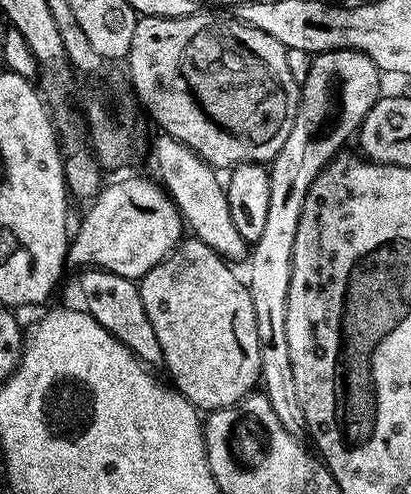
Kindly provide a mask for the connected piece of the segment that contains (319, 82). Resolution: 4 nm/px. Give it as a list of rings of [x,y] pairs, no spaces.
[[[329,50],[313,59],[308,78],[300,85],[298,111],[292,124],[292,132],[288,132],[288,140],[284,140],[284,148],[280,148],[273,162],[269,163],[270,187],[268,188],[268,217],[264,223],[264,233],[260,240],[252,244],[248,254],[250,262],[250,278],[248,285],[252,296],[252,308],[256,308],[256,336],[260,339],[260,379],[264,387],[266,399],[280,416],[280,424],[292,437],[302,440],[307,437],[304,407],[300,405],[300,396],[296,393],[296,380],[292,377],[292,359],[288,353],[288,335],[284,320],[288,320],[288,280],[292,280],[292,244],[296,244],[296,228],[300,224],[300,212],[304,208],[304,196],[308,196],[308,188],[312,188],[312,180],[327,166],[343,149],[346,141],[357,135],[364,116],[378,102],[378,78],[380,71],[368,56],[358,50]]]

